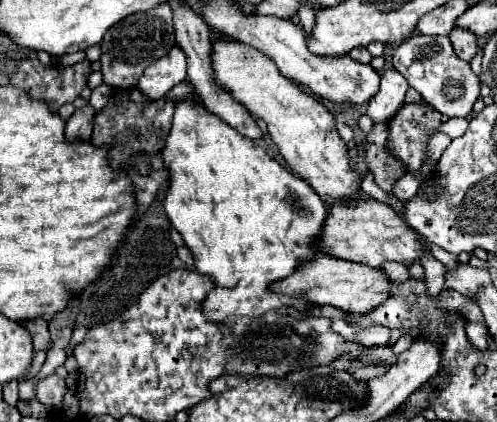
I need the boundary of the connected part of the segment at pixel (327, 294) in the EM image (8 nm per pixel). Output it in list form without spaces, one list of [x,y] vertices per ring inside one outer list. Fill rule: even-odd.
[[[322,254],[314,262],[302,264],[298,272],[294,272],[290,278],[284,278],[282,284],[278,282],[274,290],[282,290],[282,294],[292,294],[292,296],[302,292],[306,298],[310,298],[320,306],[328,304],[344,312],[366,314],[370,310],[376,310],[382,302],[386,302],[386,298],[390,298],[392,280],[382,270],[374,270],[370,266],[362,266],[362,264],[354,264],[342,258]]]

